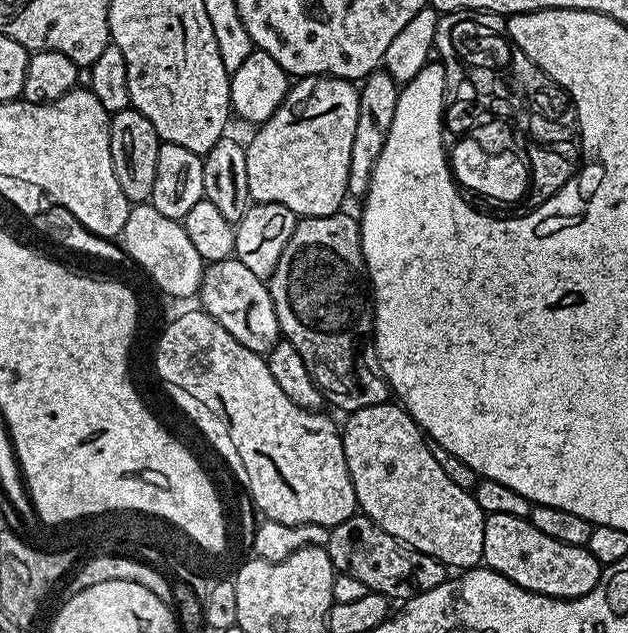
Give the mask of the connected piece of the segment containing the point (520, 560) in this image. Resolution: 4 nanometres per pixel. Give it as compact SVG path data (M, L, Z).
M488 514L484 517L485 544L483 545L482 565L497 571L501 576L513 580L529 592L537 592L554 598L580 598L597 584L601 567L586 546L561 544L552 540L525 518Z

